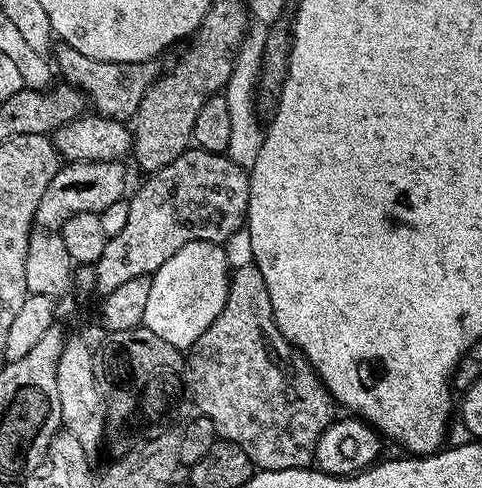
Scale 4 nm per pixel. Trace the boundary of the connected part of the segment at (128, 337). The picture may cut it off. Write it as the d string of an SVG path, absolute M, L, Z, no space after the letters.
M146 327L110 334L95 353L95 378L99 384L99 394L103 397L105 414L105 445L111 448L111 457L124 457L129 451L146 441L157 439L157 435L168 432L171 425L183 413L183 400L188 400L186 356L173 343L165 343L158 335L153 335Z

